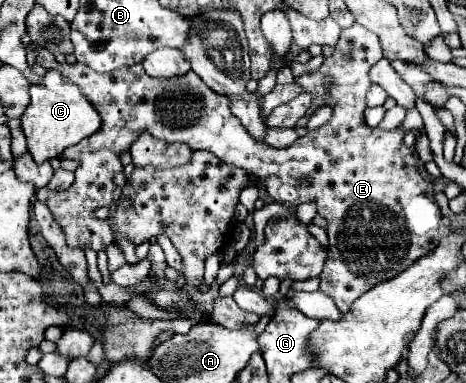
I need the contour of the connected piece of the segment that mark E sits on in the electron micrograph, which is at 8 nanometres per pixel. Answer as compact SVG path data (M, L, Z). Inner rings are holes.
M362 25L342 29L334 53L324 59L322 67L304 73L294 81L304 93L324 95L324 77L334 77L336 85L330 87L330 121L300 137L286 149L272 149L270 145L256 141L244 125L232 117L228 97L212 93L196 73L184 75L182 81L172 77L156 81L154 77L148 77L140 65L98 73L80 63L60 65L50 51L38 49L36 63L46 70L60 71L70 83L78 85L82 95L100 113L102 125L92 137L64 149L61 154L78 163L74 185L62 193L44 187L36 191L36 197L50 207L70 247L96 251L94 211L112 205L112 191L116 187L112 177L122 171L120 153L128 151L140 133L148 131L168 143L186 143L192 149L212 151L218 159L256 175L272 199L290 207L308 201L316 203L320 217L328 221L330 239L328 259L320 275L320 291L332 297L342 313L348 313L362 293L396 277L416 259L432 253L438 241L450 233L450 227L446 231L440 209L434 201L432 183L422 179L414 151L402 143L404 133L398 129L372 129L364 121L366 93L372 85L368 69L378 59L382 59L382 49L374 33ZM346 51L352 53L350 61L344 59ZM180 83L182 87L176 91L176 97L174 89Z

